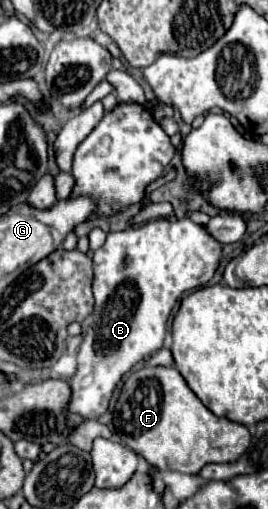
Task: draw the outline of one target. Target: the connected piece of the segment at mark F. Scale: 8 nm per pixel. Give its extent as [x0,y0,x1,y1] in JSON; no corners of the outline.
[114,367,250,473]

